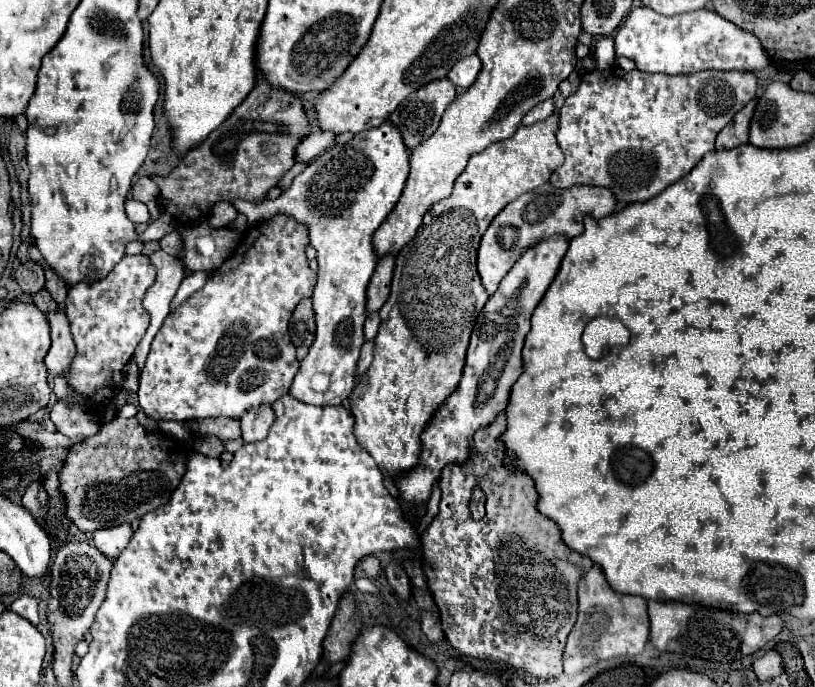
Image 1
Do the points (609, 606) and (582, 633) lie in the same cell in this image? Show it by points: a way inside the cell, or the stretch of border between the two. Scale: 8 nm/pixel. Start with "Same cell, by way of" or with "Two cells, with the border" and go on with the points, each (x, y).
Same cell, by way of (595, 619)

